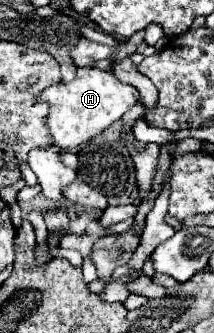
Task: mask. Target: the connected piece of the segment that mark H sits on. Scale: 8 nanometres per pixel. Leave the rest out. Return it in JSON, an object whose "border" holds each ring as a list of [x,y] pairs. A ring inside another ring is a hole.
{"border":[[[83,66],[77,68],[73,82],[69,84],[59,82],[53,84],[51,88],[45,88],[39,94],[39,102],[49,104],[49,114],[45,118],[45,124],[49,128],[53,144],[63,150],[71,150],[75,146],[93,140],[109,124],[113,124],[129,108],[133,108],[137,104],[137,92],[135,88],[131,88],[131,84],[123,84],[111,70]]]}

